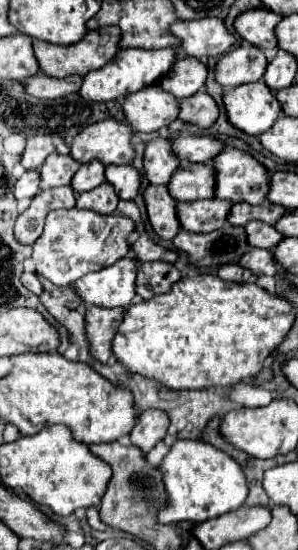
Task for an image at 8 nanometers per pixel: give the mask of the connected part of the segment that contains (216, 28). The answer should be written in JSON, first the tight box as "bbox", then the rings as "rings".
{"bbox":[171,17,235,59],"rings":[[[219,17],[177,21],[171,25],[171,31],[183,41],[181,47],[187,51],[187,55],[197,59],[221,57],[235,43],[235,37],[227,31],[225,21]]]}

